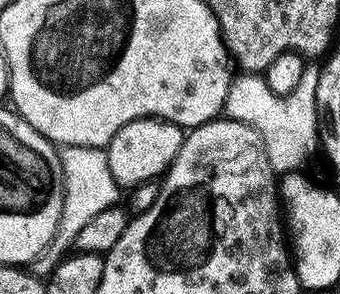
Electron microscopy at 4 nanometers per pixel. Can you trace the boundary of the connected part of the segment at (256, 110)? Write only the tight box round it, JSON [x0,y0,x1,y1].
[226,65,322,173]

